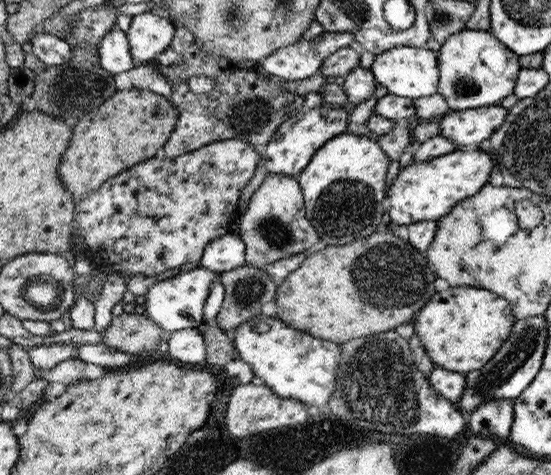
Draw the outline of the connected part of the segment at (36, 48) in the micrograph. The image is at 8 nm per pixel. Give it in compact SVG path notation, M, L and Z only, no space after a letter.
M49 33L34 34L30 38L30 43L32 43L32 53L46 66L60 65L70 60L72 56L71 45L66 39L61 40Z

